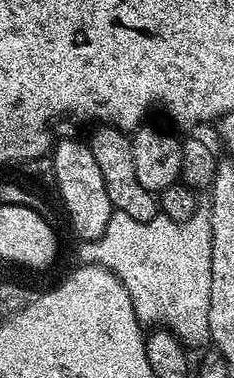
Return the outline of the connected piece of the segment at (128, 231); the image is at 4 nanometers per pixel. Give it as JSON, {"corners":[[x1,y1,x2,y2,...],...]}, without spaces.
{"corners":[[198,207,187,222,175,222,166,216,157,215,153,220,139,222,128,214,113,211,107,230,94,240,84,241,81,260,86,264,98,264,108,272,113,272,127,290,133,303,137,319,145,326,168,329,186,346,201,344,210,339,209,303,211,302,211,218,208,207]]}

